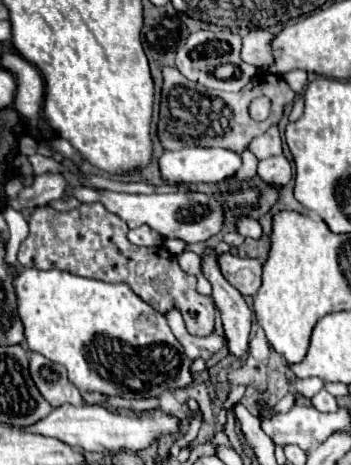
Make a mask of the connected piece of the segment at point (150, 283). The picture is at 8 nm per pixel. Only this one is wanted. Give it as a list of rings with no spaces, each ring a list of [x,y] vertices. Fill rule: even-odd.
[[[82,203],[72,211],[56,211],[50,205],[34,207],[30,211],[30,235],[22,241],[18,251],[18,263],[22,267],[34,267],[34,269],[60,269],[66,273],[74,273],[80,277],[100,279],[106,283],[128,283],[132,291],[148,301],[156,311],[166,313],[170,307],[178,307],[184,315],[186,329],[192,335],[210,335],[214,331],[214,301],[212,297],[200,295],[196,291],[196,277],[184,273],[176,261],[176,255],[172,255],[164,245],[160,247],[136,247],[126,239],[128,225],[114,213],[110,213],[102,203]]]

